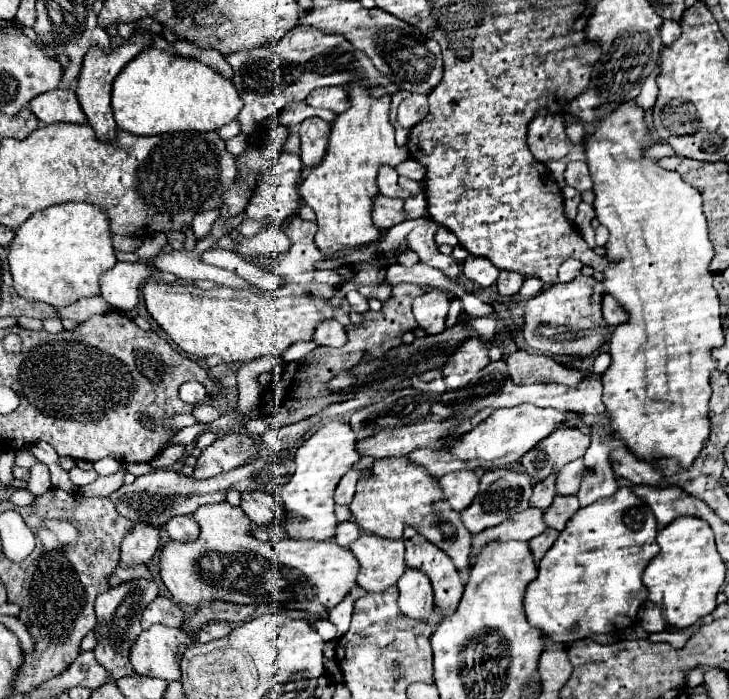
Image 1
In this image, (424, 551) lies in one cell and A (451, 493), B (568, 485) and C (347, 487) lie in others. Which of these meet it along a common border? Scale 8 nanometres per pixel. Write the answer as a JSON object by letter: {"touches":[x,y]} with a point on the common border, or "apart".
{"A":"apart","B":"apart","C":"apart"}

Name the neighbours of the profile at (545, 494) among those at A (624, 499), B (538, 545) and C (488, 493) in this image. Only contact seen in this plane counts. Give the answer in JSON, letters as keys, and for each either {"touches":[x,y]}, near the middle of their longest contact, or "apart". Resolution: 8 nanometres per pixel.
{"A":"apart","B":"apart","C":{"touches":[531,494]}}

